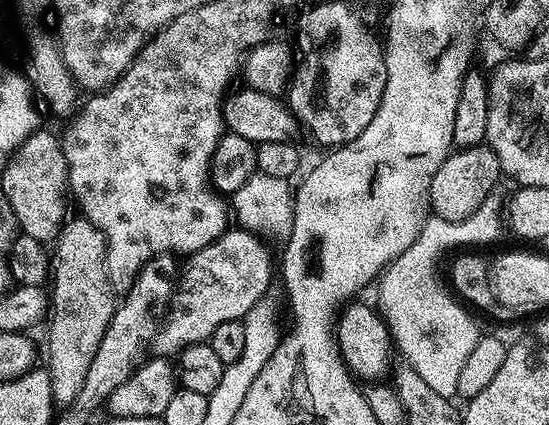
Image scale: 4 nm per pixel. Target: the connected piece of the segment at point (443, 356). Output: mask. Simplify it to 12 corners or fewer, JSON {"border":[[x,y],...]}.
{"border":[[504,196],[463,220],[431,215],[380,277],[397,349],[458,396],[480,329],[434,289],[442,252],[504,232]]}

